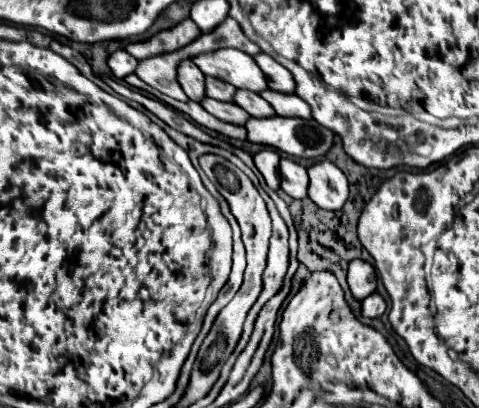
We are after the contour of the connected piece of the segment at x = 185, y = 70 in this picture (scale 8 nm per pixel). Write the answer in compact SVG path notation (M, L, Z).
M184 59L180 65L178 65L178 81L184 89L184 93L192 99L192 101L202 101L206 97L204 93L204 73L190 61L190 59Z

